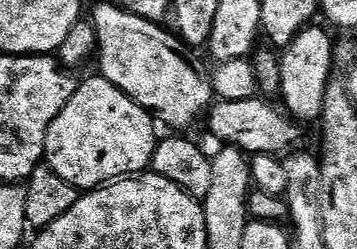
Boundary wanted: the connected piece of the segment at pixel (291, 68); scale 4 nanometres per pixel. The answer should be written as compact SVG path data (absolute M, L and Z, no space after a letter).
M312 23L299 32L292 41L282 50L279 57L281 67L281 87L278 96L283 97L282 108L296 122L318 122L323 116L323 104L325 103L325 91L333 80L331 69L335 64L335 41L319 23Z

